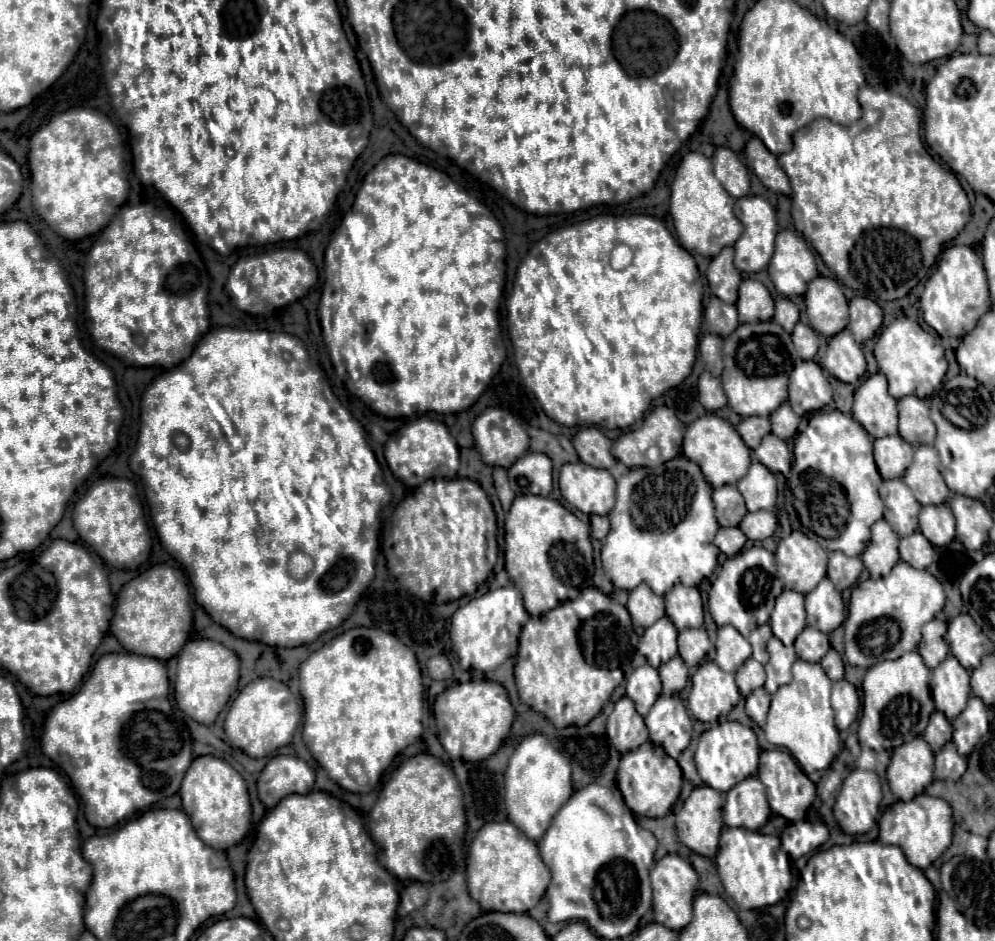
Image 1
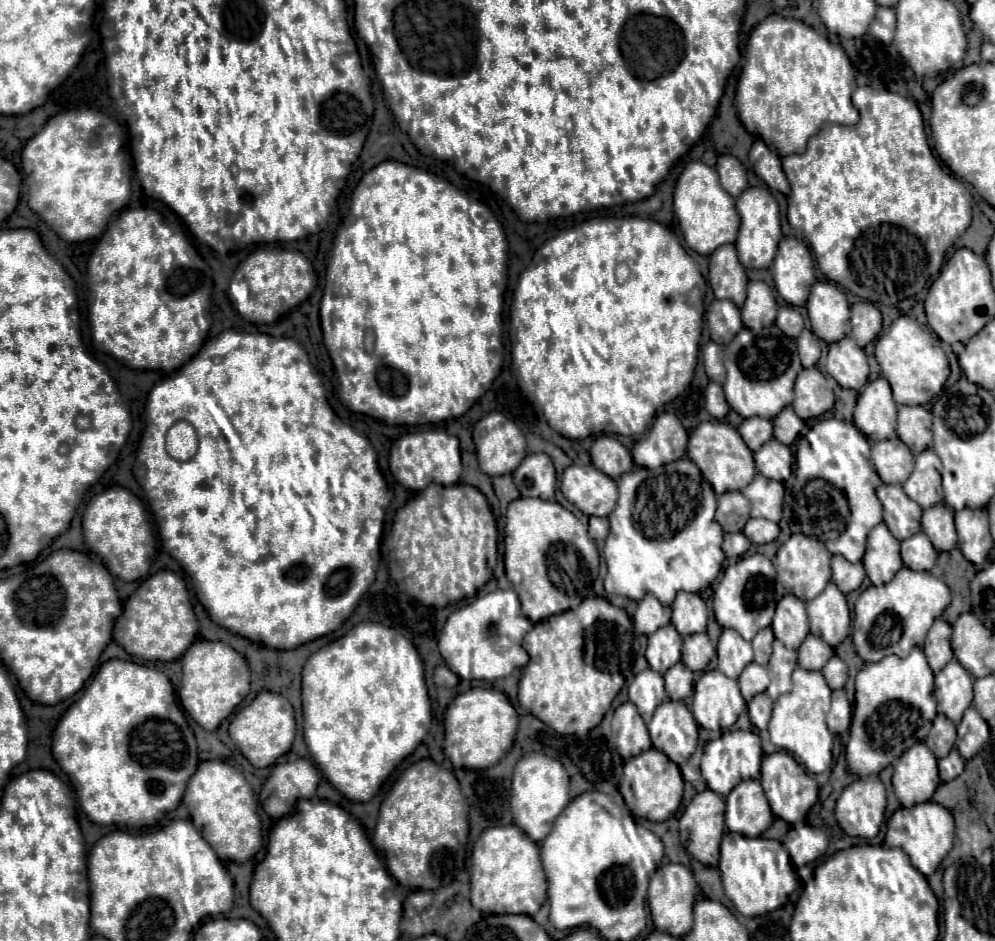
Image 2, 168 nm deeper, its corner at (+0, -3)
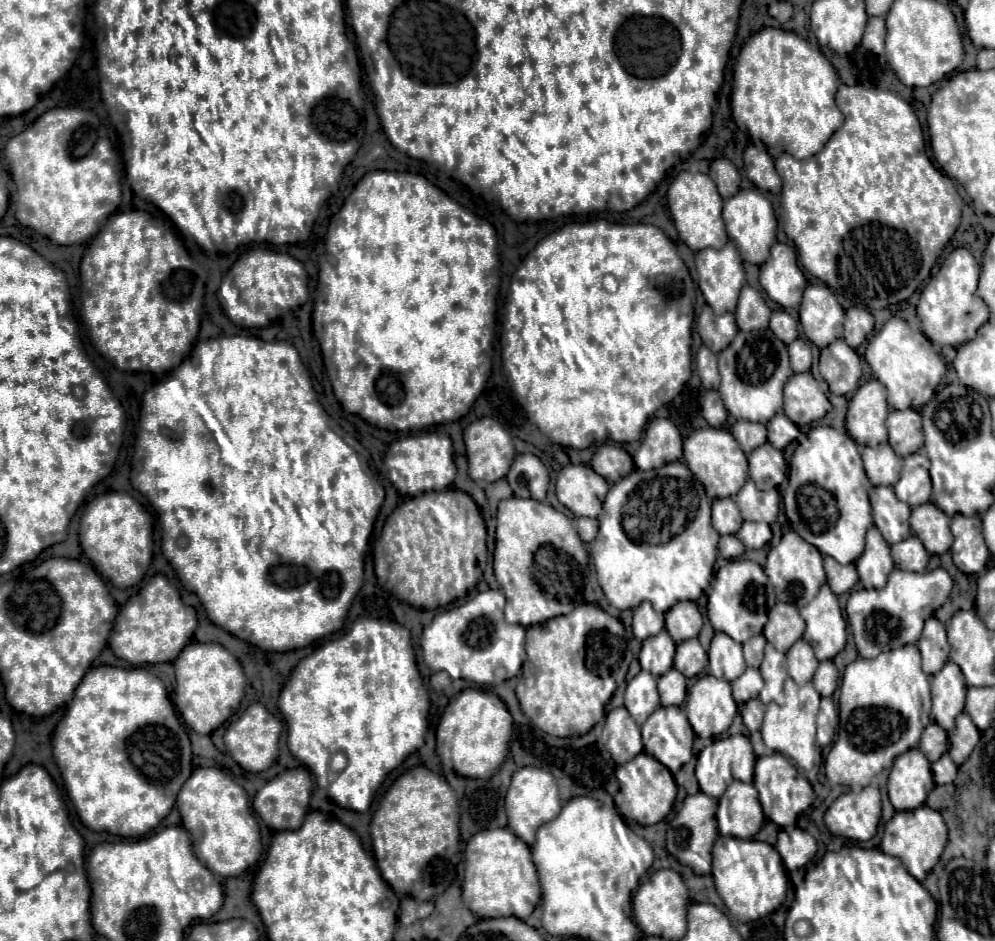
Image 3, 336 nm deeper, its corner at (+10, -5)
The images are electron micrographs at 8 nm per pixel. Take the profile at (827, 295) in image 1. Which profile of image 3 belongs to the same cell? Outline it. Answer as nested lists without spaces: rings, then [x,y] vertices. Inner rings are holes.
[[[810,284],[800,304],[800,324],[810,342],[824,348],[842,336],[844,310],[826,284]]]

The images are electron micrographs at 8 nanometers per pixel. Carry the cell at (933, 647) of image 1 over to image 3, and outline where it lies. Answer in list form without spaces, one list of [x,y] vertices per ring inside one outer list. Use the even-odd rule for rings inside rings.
[[[928,618],[928,622],[924,624],[922,638],[918,640],[916,646],[922,654],[922,670],[926,674],[936,674],[948,660],[948,652],[950,652],[944,624],[940,624],[936,618]]]

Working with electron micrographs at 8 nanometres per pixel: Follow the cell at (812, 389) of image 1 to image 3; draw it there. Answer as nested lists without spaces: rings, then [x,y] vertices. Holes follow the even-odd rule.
[[[810,372],[794,374],[784,386],[784,414],[798,426],[820,420],[832,404]]]

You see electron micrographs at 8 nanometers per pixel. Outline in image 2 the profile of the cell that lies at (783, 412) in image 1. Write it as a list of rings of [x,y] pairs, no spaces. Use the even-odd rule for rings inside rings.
[[[790,406],[784,408],[778,418],[774,418],[774,438],[782,444],[792,444],[802,428],[804,422],[796,416],[796,412]]]

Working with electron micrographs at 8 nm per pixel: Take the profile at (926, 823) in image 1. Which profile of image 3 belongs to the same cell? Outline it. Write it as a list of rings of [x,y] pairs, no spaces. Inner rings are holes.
[[[920,806],[916,810],[904,810],[904,812],[896,812],[892,816],[892,820],[884,826],[884,836],[882,836],[882,850],[890,856],[896,856],[904,862],[906,870],[916,878],[916,880],[924,880],[926,874],[934,868],[934,864],[938,862],[944,846],[946,846],[948,834],[946,834],[946,824],[940,816],[938,810],[930,808],[930,806]]]

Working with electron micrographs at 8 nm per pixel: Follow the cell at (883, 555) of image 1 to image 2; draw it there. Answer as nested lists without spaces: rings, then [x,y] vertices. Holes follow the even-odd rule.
[[[884,522],[870,532],[862,564],[874,586],[890,582],[894,574],[902,568],[900,542],[890,536],[890,530]]]

